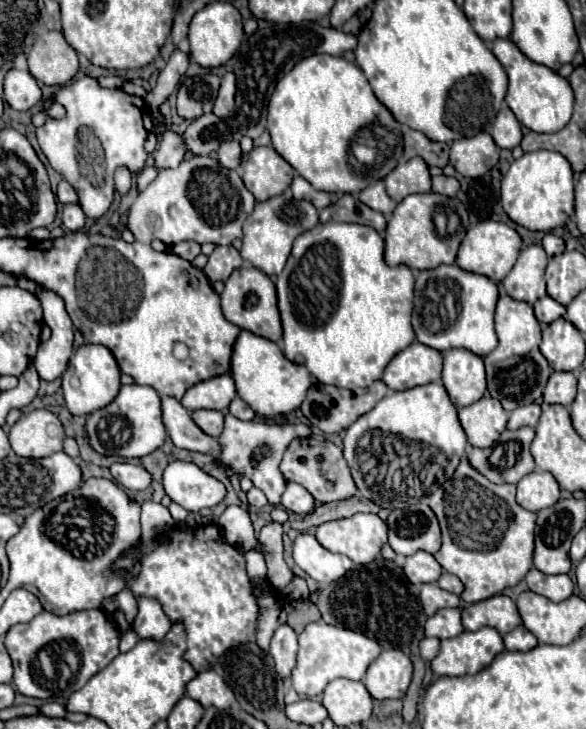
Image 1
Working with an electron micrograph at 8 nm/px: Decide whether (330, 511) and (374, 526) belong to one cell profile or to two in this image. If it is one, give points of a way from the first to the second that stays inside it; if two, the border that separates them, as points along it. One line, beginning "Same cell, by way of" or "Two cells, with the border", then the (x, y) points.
Two cells, with the border (317, 527), (328, 521), (352, 517), (356, 513), (378, 514)

